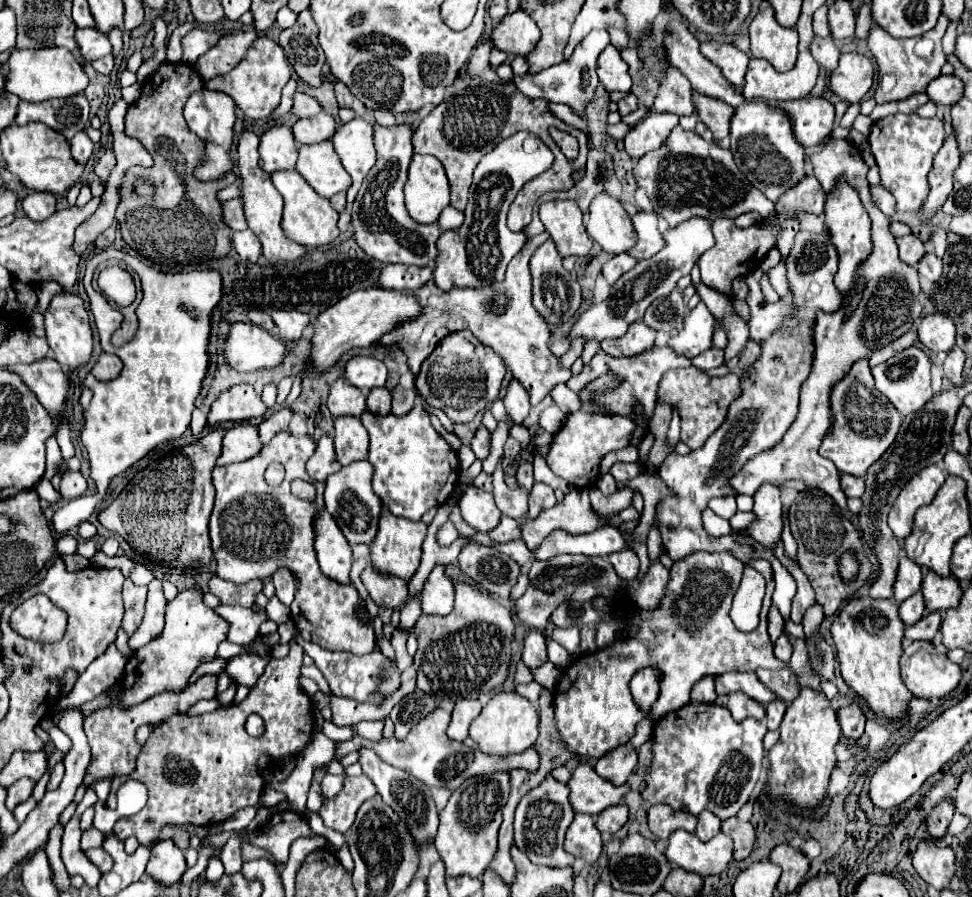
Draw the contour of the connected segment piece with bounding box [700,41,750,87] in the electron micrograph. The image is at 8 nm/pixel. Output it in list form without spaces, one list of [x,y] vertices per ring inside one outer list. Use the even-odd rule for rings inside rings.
[[[704,41],[700,45],[700,51],[706,59],[710,59],[714,65],[722,69],[722,75],[734,83],[736,87],[744,85],[744,75],[748,67],[748,55],[744,55],[736,45],[730,43],[718,43],[718,41]]]

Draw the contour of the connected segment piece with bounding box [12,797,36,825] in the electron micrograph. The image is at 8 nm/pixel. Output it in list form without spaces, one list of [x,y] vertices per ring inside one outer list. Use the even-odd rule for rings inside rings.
[[[30,797],[28,801],[24,801],[24,803],[20,803],[20,805],[12,811],[12,813],[14,813],[14,817],[16,817],[16,823],[18,823],[18,825],[22,825],[22,821],[28,817],[28,813],[30,813],[34,807],[36,807],[36,801],[34,801],[32,797]]]

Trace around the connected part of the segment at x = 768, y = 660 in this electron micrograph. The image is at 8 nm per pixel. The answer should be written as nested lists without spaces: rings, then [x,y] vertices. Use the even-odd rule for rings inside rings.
[[[696,553],[686,557],[684,561],[678,561],[670,569],[670,581],[666,589],[666,597],[660,603],[658,611],[640,611],[642,623],[640,631],[634,639],[620,639],[614,645],[608,645],[604,649],[598,649],[596,653],[582,655],[576,659],[560,677],[556,691],[554,691],[554,721],[560,731],[560,737],[566,741],[568,749],[578,753],[578,757],[592,757],[598,759],[606,755],[608,751],[616,749],[618,745],[626,745],[634,735],[634,727],[638,721],[642,721],[642,713],[636,709],[634,699],[630,695],[630,679],[646,669],[646,667],[656,667],[658,677],[660,677],[660,695],[656,705],[652,707],[652,713],[656,717],[664,717],[666,713],[672,713],[680,707],[684,707],[690,701],[690,691],[696,681],[700,681],[704,675],[722,675],[728,671],[756,671],[758,667],[764,669],[782,669],[786,663],[778,661],[772,653],[772,645],[766,633],[766,623],[768,623],[768,611],[772,607],[772,593],[774,593],[774,573],[768,561],[764,559],[752,559],[748,563],[738,561],[732,557],[732,553]],[[744,567],[754,567],[758,573],[764,575],[766,579],[766,595],[760,611],[760,625],[758,629],[750,633],[742,633],[734,627],[730,619],[730,607],[732,607],[732,597],[738,591],[742,571]]]

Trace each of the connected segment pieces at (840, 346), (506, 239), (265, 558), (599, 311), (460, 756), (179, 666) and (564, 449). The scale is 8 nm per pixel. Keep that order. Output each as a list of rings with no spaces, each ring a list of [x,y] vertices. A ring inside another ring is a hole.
[[[836,139],[832,143],[828,141],[826,149],[818,155],[812,155],[810,161],[814,165],[814,177],[820,181],[826,193],[832,189],[836,177],[844,173],[848,177],[848,183],[852,183],[852,187],[860,193],[862,203],[872,219],[874,247],[872,247],[870,257],[866,257],[864,265],[860,265],[860,277],[864,277],[864,293],[862,293],[860,305],[852,311],[852,317],[844,317],[844,307],[840,307],[836,313],[824,313],[824,311],[816,313],[818,315],[816,333],[814,333],[816,355],[814,355],[812,371],[800,389],[800,409],[798,409],[796,421],[790,425],[784,439],[774,449],[764,451],[756,455],[754,459],[750,459],[742,467],[742,471],[734,475],[730,485],[738,493],[754,495],[754,491],[764,481],[778,485],[786,479],[798,479],[810,487],[822,489],[840,505],[842,511],[848,511],[848,505],[846,505],[848,497],[840,485],[840,471],[836,469],[836,465],[832,465],[832,461],[820,457],[818,453],[818,447],[832,425],[832,413],[830,413],[832,385],[836,385],[836,381],[840,381],[840,377],[844,377],[844,373],[852,369],[852,361],[872,355],[880,347],[890,345],[892,341],[896,341],[898,337],[902,337],[906,331],[912,329],[912,325],[920,319],[922,305],[918,301],[918,295],[922,289],[920,289],[918,271],[910,267],[908,263],[900,261],[898,257],[896,237],[890,233],[890,219],[884,213],[880,213],[880,209],[872,201],[870,185],[866,181],[868,165],[864,163],[860,149],[848,139],[844,141]]]
[[[516,133],[500,141],[492,151],[488,151],[480,159],[474,171],[470,201],[464,211],[466,219],[462,227],[452,231],[442,231],[438,239],[438,257],[434,269],[434,283],[438,289],[442,291],[450,291],[454,287],[480,289],[480,285],[492,285],[504,279],[510,259],[526,243],[524,233],[514,233],[506,227],[508,207],[514,201],[516,193],[528,181],[532,181],[534,177],[552,167],[552,161],[554,161],[552,151],[532,133]]]
[[[284,431],[264,445],[262,453],[256,457],[226,467],[214,467],[212,481],[216,487],[216,503],[210,517],[210,539],[216,559],[216,575],[232,583],[246,583],[250,579],[266,579],[278,567],[292,569],[298,579],[302,579],[296,599],[292,601],[292,619],[296,627],[300,631],[308,631],[312,641],[328,651],[350,651],[354,655],[364,655],[376,649],[376,645],[374,629],[362,617],[362,607],[358,607],[360,599],[348,599],[348,587],[330,581],[320,571],[316,561],[314,521],[324,509],[324,483],[314,483],[314,505],[290,493],[290,483],[296,477],[312,483],[306,473],[306,461],[312,457],[314,449],[316,443],[310,437],[296,439]],[[270,463],[282,463],[286,469],[286,477],[280,487],[270,487],[264,479],[264,471]]]
[[[692,217],[692,221],[684,221],[674,229],[664,231],[662,237],[664,237],[664,249],[660,249],[660,253],[652,255],[650,259],[642,259],[632,271],[624,273],[614,283],[614,289],[616,289],[614,295],[610,295],[606,301],[598,305],[592,305],[586,313],[582,313],[570,331],[570,339],[580,335],[584,339],[596,339],[596,341],[622,337],[628,325],[634,321],[642,321],[642,315],[648,309],[648,305],[656,297],[668,295],[672,289],[676,289],[676,281],[688,275],[692,265],[698,261],[698,257],[714,245],[712,221],[704,221],[702,217],[696,217],[696,219]]]
[[[436,707],[432,713],[428,713],[428,717],[424,717],[418,725],[414,725],[410,729],[410,733],[406,735],[404,741],[398,741],[398,739],[392,737],[392,739],[382,739],[378,743],[370,743],[370,741],[362,739],[360,735],[354,735],[350,741],[342,741],[342,743],[336,745],[334,761],[338,761],[338,757],[344,757],[350,751],[356,751],[356,749],[360,749],[364,745],[364,747],[374,749],[380,757],[384,757],[386,763],[390,763],[390,765],[394,765],[398,769],[404,769],[406,773],[418,777],[426,785],[448,787],[452,791],[458,789],[464,779],[474,777],[474,775],[496,773],[496,771],[512,771],[516,767],[522,767],[522,769],[526,769],[530,773],[536,773],[536,769],[540,765],[540,755],[538,755],[538,751],[534,747],[526,749],[520,755],[512,755],[512,757],[490,757],[490,755],[480,753],[478,749],[472,749],[472,747],[466,747],[464,743],[448,739],[448,735],[446,735],[448,721],[450,721],[450,713],[446,709],[442,709],[442,707]]]
[[[186,589],[178,593],[176,599],[166,605],[164,631],[134,653],[134,657],[138,659],[138,665],[134,669],[130,669],[132,661],[126,665],[126,675],[122,679],[124,691],[116,703],[130,707],[162,691],[182,691],[192,671],[200,663],[212,661],[216,657],[216,647],[226,639],[226,631],[228,623],[202,603],[200,589]]]
[[[580,410],[569,414],[564,427],[560,429],[560,443],[564,445],[552,445],[548,453],[548,467],[574,487],[592,487],[598,479],[598,473],[592,473],[592,469],[600,465],[602,457],[608,451],[628,447],[634,431],[636,423],[632,419],[602,414],[589,415]]]

